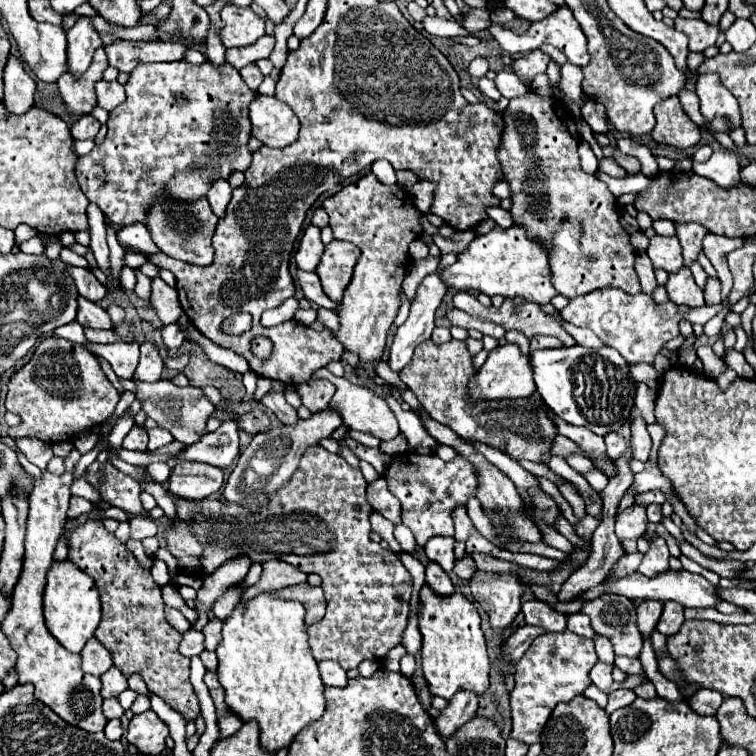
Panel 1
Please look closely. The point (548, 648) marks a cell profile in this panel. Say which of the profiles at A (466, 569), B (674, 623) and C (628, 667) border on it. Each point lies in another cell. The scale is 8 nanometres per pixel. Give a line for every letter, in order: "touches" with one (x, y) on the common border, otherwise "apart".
A: apart
B: apart
C: apart

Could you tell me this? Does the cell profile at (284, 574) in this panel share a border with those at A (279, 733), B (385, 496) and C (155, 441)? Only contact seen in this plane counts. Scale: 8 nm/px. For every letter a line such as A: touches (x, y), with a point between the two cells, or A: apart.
A: touches (254, 597)
B: apart
C: apart

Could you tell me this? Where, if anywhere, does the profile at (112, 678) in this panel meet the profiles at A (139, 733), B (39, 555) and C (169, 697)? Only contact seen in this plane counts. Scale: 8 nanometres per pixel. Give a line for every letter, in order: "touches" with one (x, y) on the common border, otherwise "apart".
A: apart
B: touches (100, 688)
C: touches (120, 670)

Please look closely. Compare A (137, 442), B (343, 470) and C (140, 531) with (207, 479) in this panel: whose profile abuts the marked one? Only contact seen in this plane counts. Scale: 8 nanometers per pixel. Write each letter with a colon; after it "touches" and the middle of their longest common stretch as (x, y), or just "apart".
A: apart
B: touches (189, 499)
C: apart

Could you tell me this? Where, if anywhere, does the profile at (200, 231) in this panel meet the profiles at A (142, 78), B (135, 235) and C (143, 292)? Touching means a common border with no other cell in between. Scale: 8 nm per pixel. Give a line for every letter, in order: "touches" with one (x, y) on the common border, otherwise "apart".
A: touches (184, 201)
B: touches (150, 236)
C: apart

